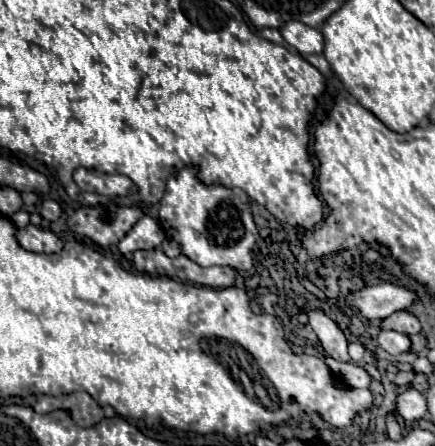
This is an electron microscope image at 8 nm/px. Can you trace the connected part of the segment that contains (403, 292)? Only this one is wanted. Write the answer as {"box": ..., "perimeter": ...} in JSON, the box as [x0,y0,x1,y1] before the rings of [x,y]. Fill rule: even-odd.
{"box":[347,283,417,319],"perimeter":[[[379,283],[373,287],[363,287],[357,293],[347,297],[349,305],[367,319],[385,319],[397,311],[411,307],[417,301],[417,293],[397,285],[397,283]]]}

